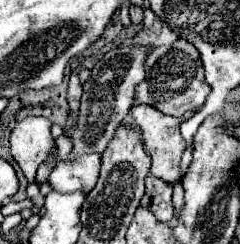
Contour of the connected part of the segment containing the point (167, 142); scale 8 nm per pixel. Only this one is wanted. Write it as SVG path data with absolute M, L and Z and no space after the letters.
M138 105L132 109L130 119L140 125L146 141L146 151L152 155L150 173L168 185L182 181L180 161L186 141L180 135L180 119L160 113L154 107Z

